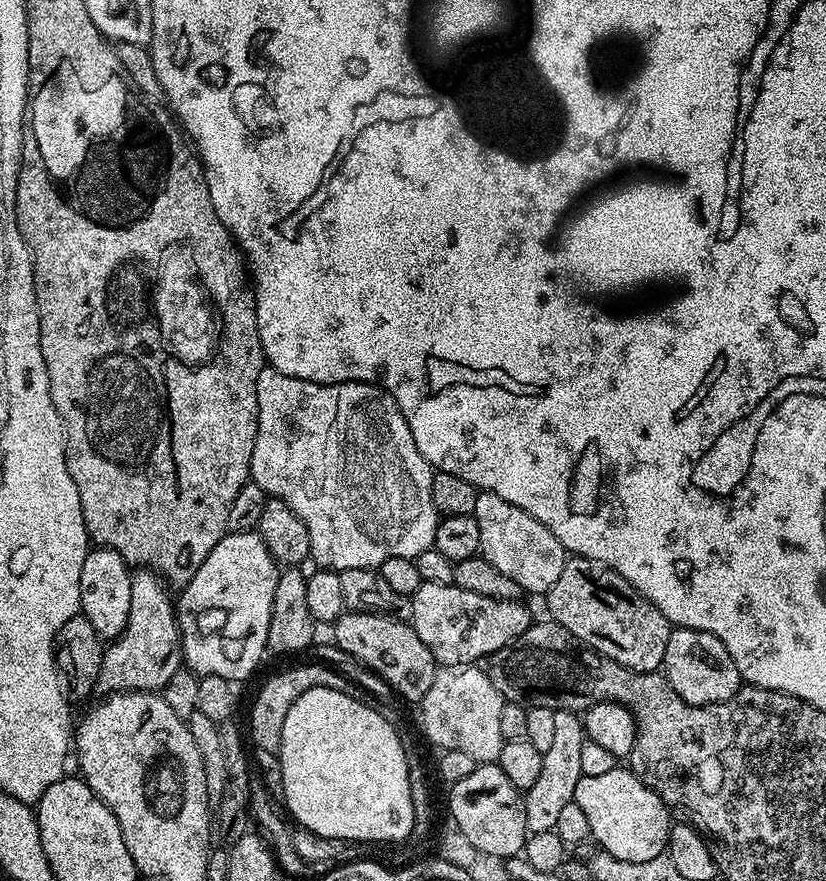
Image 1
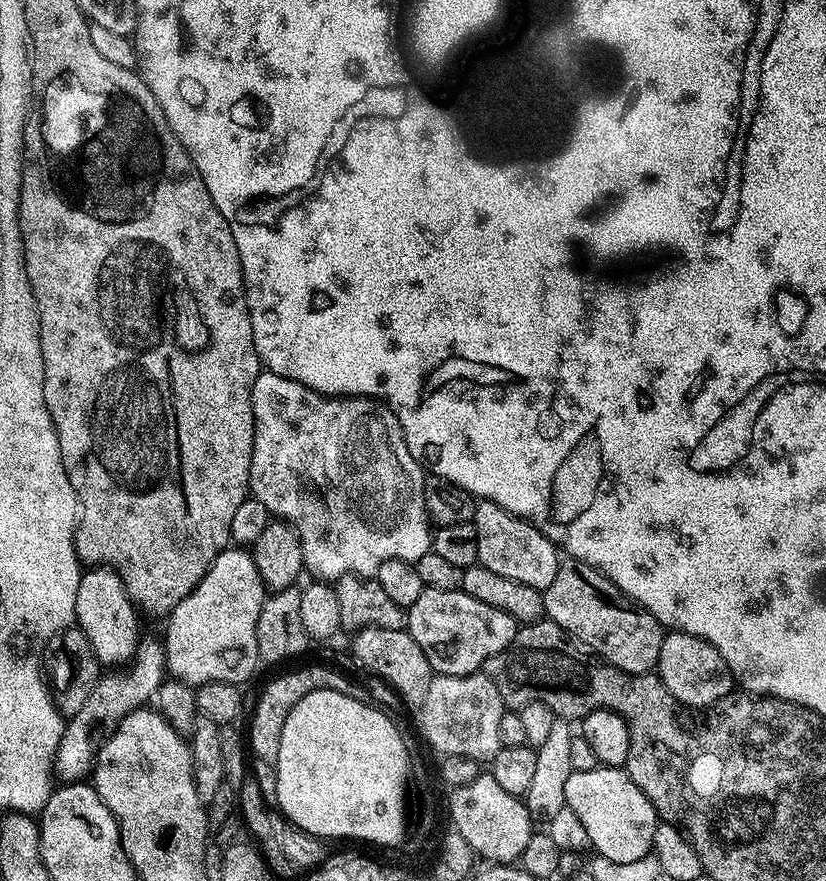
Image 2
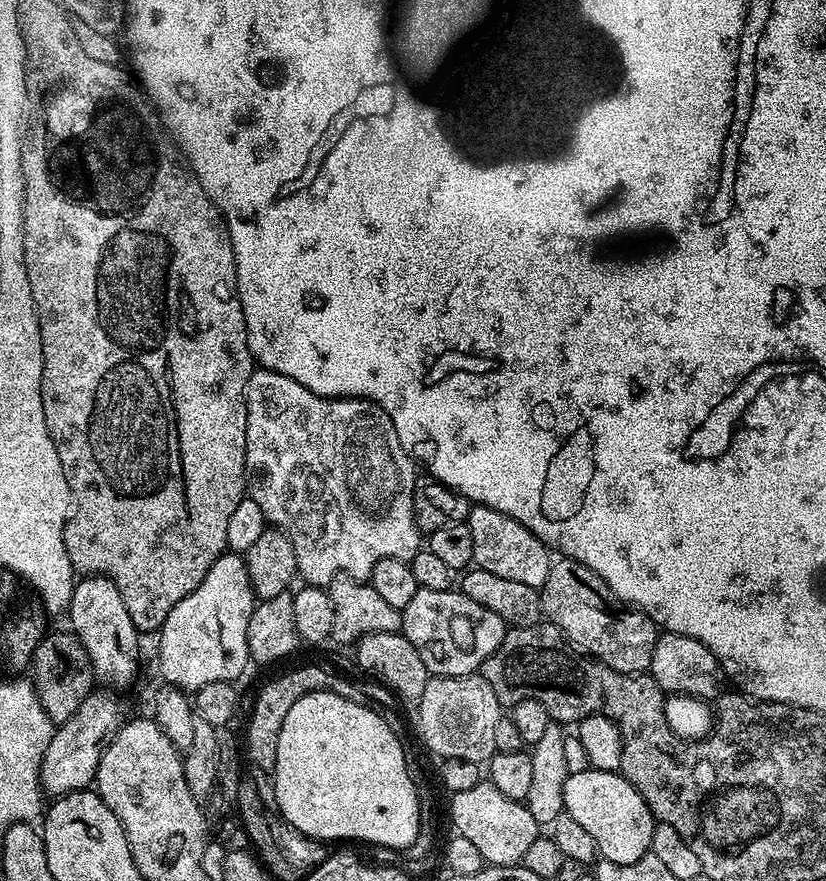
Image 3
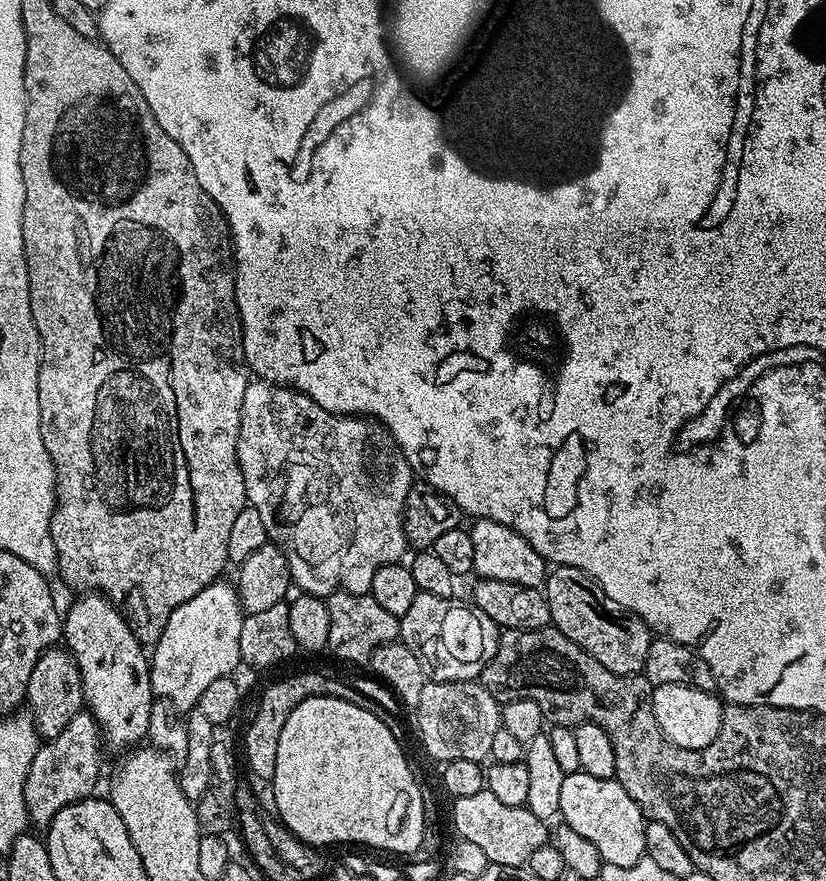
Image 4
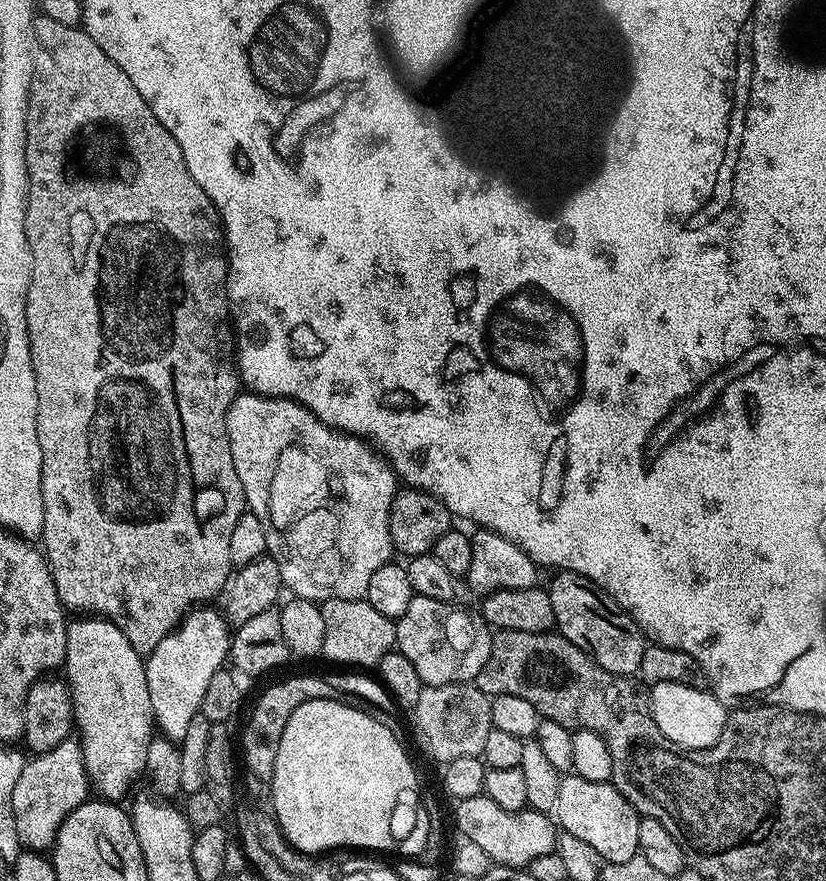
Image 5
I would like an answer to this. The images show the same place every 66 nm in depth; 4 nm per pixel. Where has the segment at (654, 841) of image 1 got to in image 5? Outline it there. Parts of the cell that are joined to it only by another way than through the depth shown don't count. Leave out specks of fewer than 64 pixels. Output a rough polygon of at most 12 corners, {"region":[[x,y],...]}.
{"region":[[565,775],[554,816],[609,864],[640,851],[642,817],[610,782]]}

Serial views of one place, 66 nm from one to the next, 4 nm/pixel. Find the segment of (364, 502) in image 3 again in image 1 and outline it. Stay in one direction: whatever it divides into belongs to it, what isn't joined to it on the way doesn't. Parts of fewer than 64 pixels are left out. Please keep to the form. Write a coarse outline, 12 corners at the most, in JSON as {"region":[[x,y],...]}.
{"region":[[265,366],[251,483],[333,572],[436,542],[432,465],[375,384]]}

